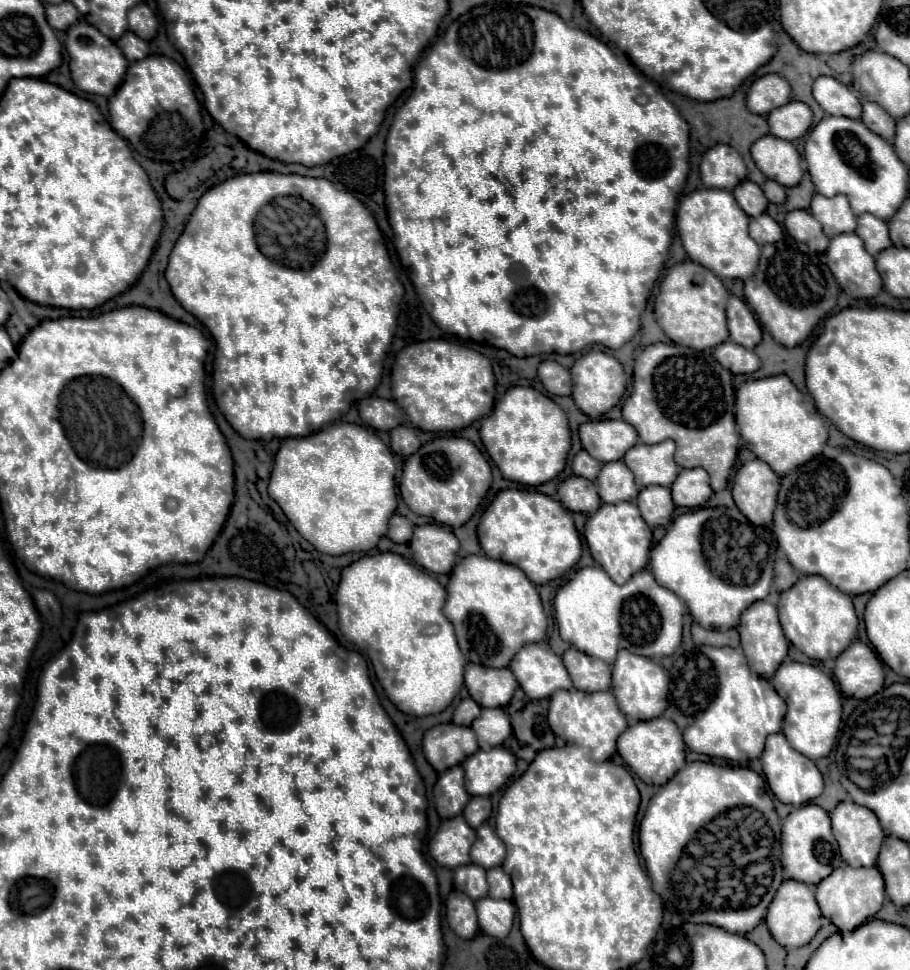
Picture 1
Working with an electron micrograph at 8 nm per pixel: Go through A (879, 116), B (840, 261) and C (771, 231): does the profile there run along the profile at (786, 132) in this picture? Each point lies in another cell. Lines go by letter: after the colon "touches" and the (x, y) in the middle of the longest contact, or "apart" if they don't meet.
A: apart
B: apart
C: apart

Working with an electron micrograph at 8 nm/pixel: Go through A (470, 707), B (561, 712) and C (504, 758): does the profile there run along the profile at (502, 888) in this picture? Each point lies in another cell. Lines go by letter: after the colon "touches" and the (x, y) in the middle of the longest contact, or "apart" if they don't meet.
A: apart
B: apart
C: apart

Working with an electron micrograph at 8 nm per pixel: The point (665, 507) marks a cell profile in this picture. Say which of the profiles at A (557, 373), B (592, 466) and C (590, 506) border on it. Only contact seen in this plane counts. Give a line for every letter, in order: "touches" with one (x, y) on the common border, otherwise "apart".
A: apart
B: apart
C: apart

